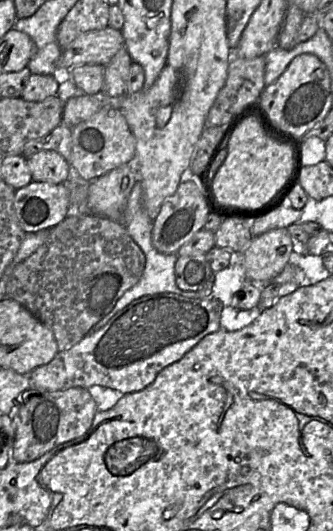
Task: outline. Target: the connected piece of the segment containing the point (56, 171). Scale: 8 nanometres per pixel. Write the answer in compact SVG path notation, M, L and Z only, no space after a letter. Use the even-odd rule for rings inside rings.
M43 150L27 158L34 182L63 184L72 177L70 163L58 152Z

